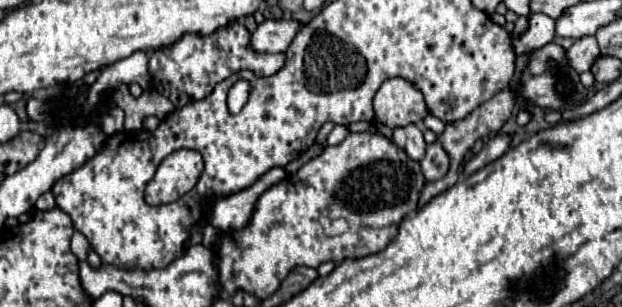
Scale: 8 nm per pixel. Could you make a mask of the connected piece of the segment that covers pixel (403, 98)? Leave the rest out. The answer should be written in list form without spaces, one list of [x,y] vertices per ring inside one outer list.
[[[403,77],[387,79],[373,99],[375,119],[395,129],[425,119],[427,105],[423,93]]]

